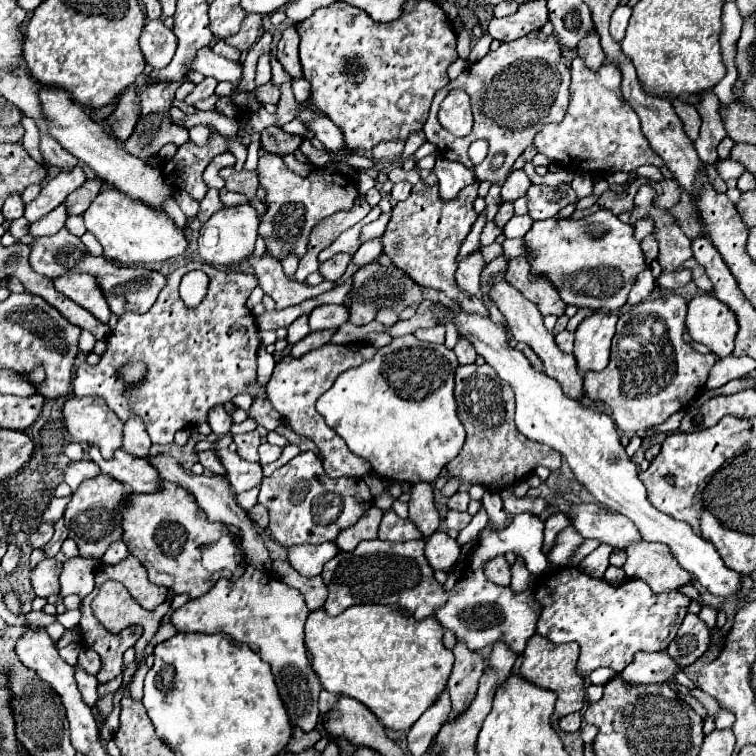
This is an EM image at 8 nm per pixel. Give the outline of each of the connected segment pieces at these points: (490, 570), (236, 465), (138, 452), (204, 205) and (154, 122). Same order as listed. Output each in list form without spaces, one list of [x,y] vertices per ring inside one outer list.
[[[492,559],[486,565],[484,573],[488,573],[488,579],[492,583],[496,583],[496,585],[502,585],[502,587],[508,587],[510,585],[510,577],[512,575],[510,575],[510,565],[508,565],[506,559]]]
[[[218,449],[216,457],[224,465],[224,469],[228,471],[228,481],[232,483],[232,489],[236,495],[260,485],[260,481],[262,481],[260,463],[248,463],[240,455],[232,453],[230,449]]]
[[[138,415],[130,417],[124,423],[124,439],[122,439],[122,449],[136,457],[146,457],[150,449],[150,437],[146,433],[146,427]]]
[[[210,189],[208,193],[206,193],[206,197],[200,201],[200,211],[198,211],[198,219],[202,221],[202,223],[206,223],[216,211],[220,211],[224,205],[222,205],[222,201],[220,201],[220,197],[218,197],[218,189]]]
[[[156,81],[150,83],[146,87],[140,87],[140,99],[142,99],[142,115],[140,121],[136,125],[136,133],[132,133],[132,137],[124,143],[124,149],[140,159],[150,159],[154,155],[158,155],[160,147],[166,143],[174,143],[174,145],[184,145],[188,141],[188,129],[178,127],[174,123],[170,123],[170,115],[168,109],[172,107],[174,101],[174,93],[180,87],[180,81]]]

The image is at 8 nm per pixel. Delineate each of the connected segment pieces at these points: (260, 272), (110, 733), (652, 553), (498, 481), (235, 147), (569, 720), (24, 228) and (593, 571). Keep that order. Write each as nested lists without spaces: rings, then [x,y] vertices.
[[[268,251],[262,257],[256,257],[254,253],[248,255],[248,263],[252,265],[258,285],[264,289],[266,295],[270,295],[276,303],[276,309],[286,309],[290,305],[298,305],[306,299],[318,297],[330,289],[336,287],[332,281],[324,281],[316,287],[310,287],[306,283],[298,283],[294,279],[288,279],[282,271],[280,261],[276,261]]]
[[[118,690],[114,694],[113,699],[113,710],[107,717],[106,721],[103,724],[103,727],[100,731],[100,736],[103,737],[105,741],[109,741],[114,737],[114,734],[119,728],[119,714],[120,714],[120,700],[122,698],[122,692]]]
[[[630,543],[626,549],[626,563],[622,569],[632,579],[646,581],[654,593],[674,591],[692,581],[688,571],[680,569],[664,543]]]
[[[460,365],[456,369],[454,397],[458,403],[458,419],[466,429],[466,443],[460,455],[446,465],[450,477],[456,477],[468,485],[480,483],[490,491],[500,491],[520,483],[540,465],[550,471],[560,467],[560,453],[536,441],[528,441],[522,433],[518,433],[514,425],[512,387],[506,381],[500,381],[490,365]]]
[[[231,139],[228,140],[228,149],[230,149],[229,151],[232,152],[236,157],[234,168],[237,171],[241,171],[246,161],[247,149],[241,143]]]
[[[572,713],[572,715],[560,719],[560,729],[566,731],[566,733],[580,731],[580,725],[582,725],[582,715],[580,713]]]
[[[20,217],[20,219],[16,219],[16,221],[10,223],[8,233],[10,233],[14,239],[20,239],[20,237],[24,237],[24,235],[28,233],[28,227],[30,227],[30,223],[28,223],[24,217]]]
[[[600,545],[598,549],[594,549],[580,565],[578,569],[590,577],[598,577],[602,579],[604,577],[604,571],[608,569],[608,557],[612,553],[612,547],[610,545]]]

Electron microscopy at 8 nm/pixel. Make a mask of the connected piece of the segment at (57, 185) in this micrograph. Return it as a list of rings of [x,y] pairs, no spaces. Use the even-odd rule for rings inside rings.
[[[82,165],[72,169],[72,173],[58,173],[52,181],[48,181],[48,185],[40,191],[40,195],[32,203],[26,205],[24,217],[30,223],[44,217],[52,209],[56,209],[60,203],[64,203],[64,199],[72,191],[76,191],[84,181],[86,181],[86,177],[84,177],[84,171],[82,171]]]

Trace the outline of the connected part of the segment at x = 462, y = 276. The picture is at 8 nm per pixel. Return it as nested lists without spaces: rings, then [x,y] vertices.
[[[480,249],[470,253],[468,257],[464,257],[458,263],[458,271],[456,271],[456,281],[458,287],[464,289],[470,295],[478,295],[480,293],[480,273],[484,269],[484,259]]]

